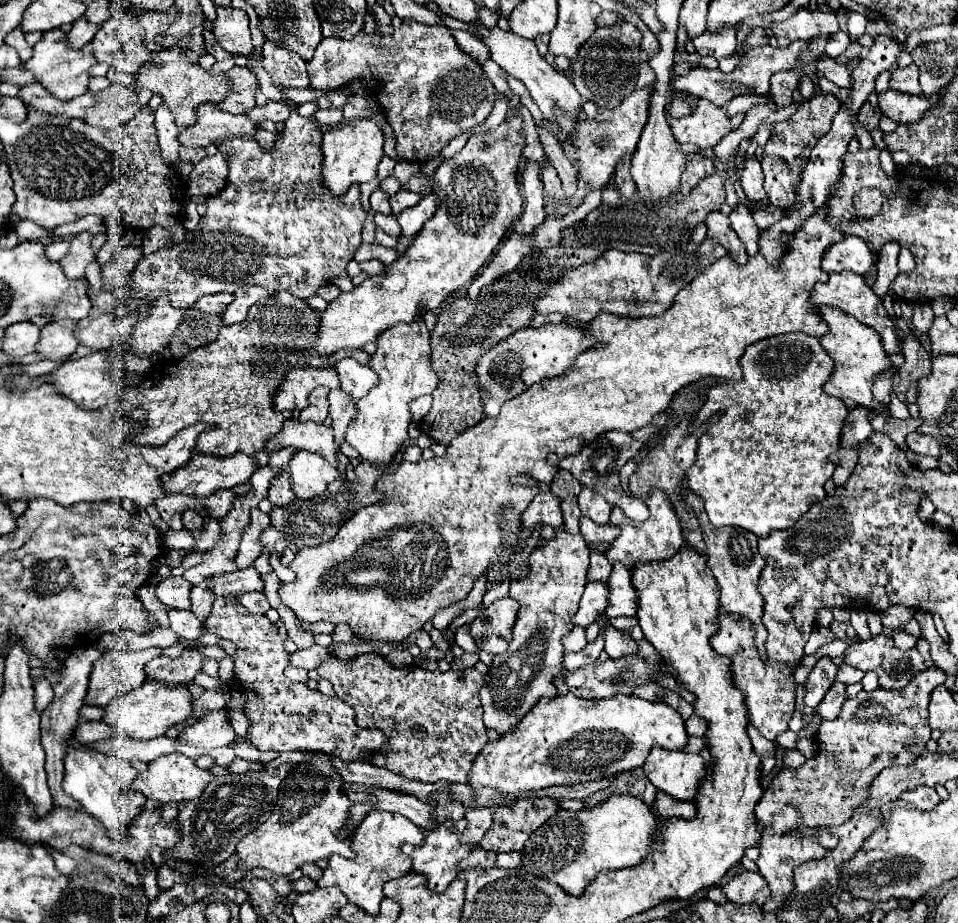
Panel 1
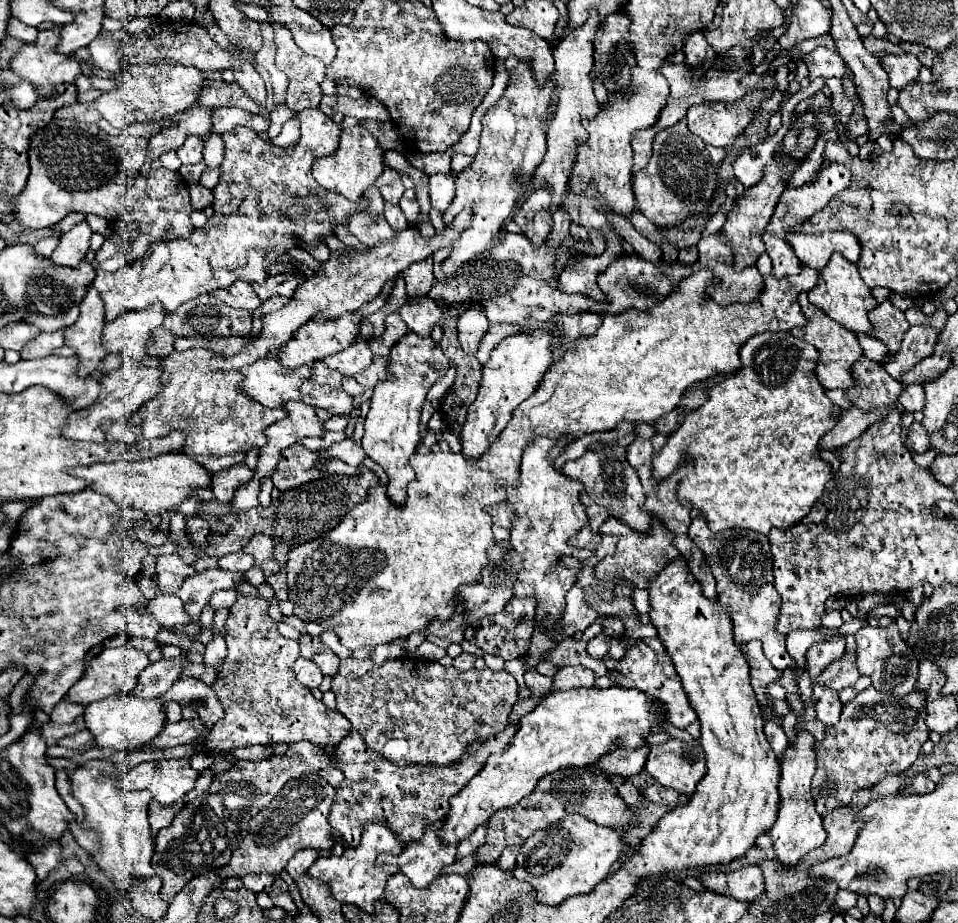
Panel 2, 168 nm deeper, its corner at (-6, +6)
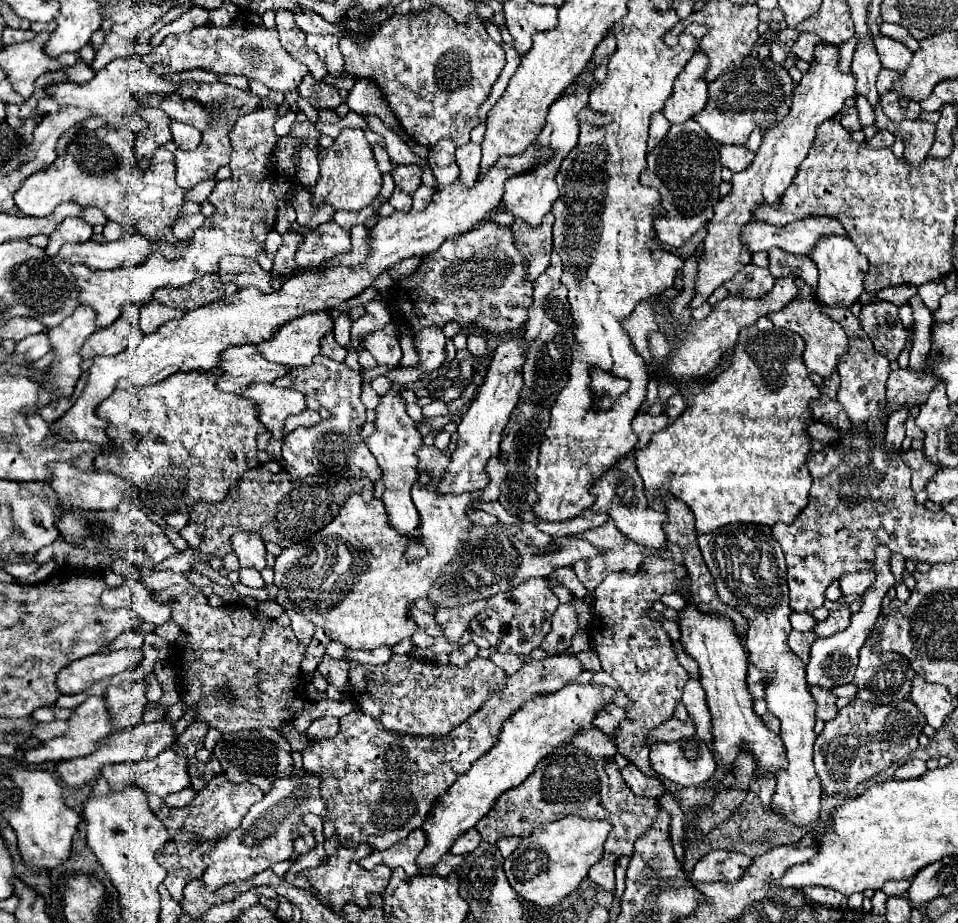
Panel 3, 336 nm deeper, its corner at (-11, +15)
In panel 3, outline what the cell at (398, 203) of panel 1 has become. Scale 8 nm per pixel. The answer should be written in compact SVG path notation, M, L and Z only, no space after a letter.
M419 186L415 192L413 192L413 208L415 210L423 210L423 208L427 208L427 204L431 202L431 196L435 194L435 188L431 188L431 186Z

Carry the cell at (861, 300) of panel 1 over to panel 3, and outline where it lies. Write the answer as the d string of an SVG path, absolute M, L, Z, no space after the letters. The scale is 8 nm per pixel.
M825 236L815 244L815 248L807 254L819 268L819 286L815 290L815 296L821 304L827 306L841 306L849 308L853 302L859 300L859 294L863 292L863 278L867 274L867 258L859 254L855 244L847 236Z

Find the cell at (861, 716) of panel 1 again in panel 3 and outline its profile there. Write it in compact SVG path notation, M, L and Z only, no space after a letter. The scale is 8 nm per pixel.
M853 700L841 708L835 720L825 724L821 736L815 742L815 770L821 778L823 790L829 794L847 794L859 782L869 780L893 762L907 758L917 746L917 738L925 726L925 718L911 700L893 704L867 704Z

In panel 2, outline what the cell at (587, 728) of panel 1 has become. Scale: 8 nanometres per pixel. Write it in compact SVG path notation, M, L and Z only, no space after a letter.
M610 687L610 689L568 689L568 691L552 691L548 693L534 711L522 717L520 729L514 733L510 739L508 747L502 753L490 755L484 767L480 769L478 775L474 775L472 781L450 801L450 813L446 817L446 825L442 831L438 831L440 839L444 843L460 843L462 839L470 837L470 833L478 827L484 825L492 813L498 809L516 805L522 797L528 797L538 781L548 775L556 773L558 769L574 769L574 767L586 767L596 763L600 757L610 753L610 747L616 745L620 747L630 747L638 749L644 747L648 741L646 737L650 733L660 733L662 731L662 709L658 709L658 703L646 693L638 689L626 689L626 687Z

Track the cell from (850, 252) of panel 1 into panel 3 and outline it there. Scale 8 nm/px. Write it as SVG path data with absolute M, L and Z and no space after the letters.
M805 216L785 226L773 226L765 222L747 224L743 228L743 244L751 254L767 252L771 248L781 248L791 254L807 254L823 236L847 236L839 220L827 216Z

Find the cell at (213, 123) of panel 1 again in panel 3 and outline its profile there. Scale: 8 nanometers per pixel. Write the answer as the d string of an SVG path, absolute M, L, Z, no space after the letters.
M139 108L139 116L147 120L147 128L135 134L135 158L141 162L141 160L149 160L155 148L171 140L171 132L169 132L171 120L165 116L161 108Z

